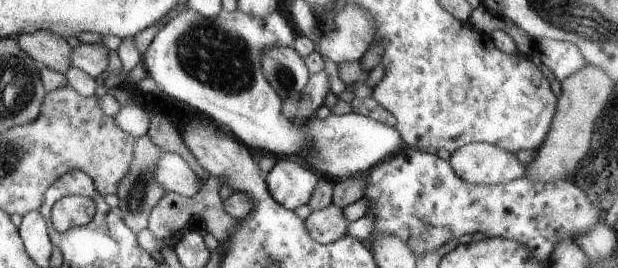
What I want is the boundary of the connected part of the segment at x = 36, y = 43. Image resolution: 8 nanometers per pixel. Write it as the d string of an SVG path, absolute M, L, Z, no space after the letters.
M39 30L32 34L22 34L16 36L16 41L35 61L49 69L65 74L73 66L72 47L64 37L53 32Z

